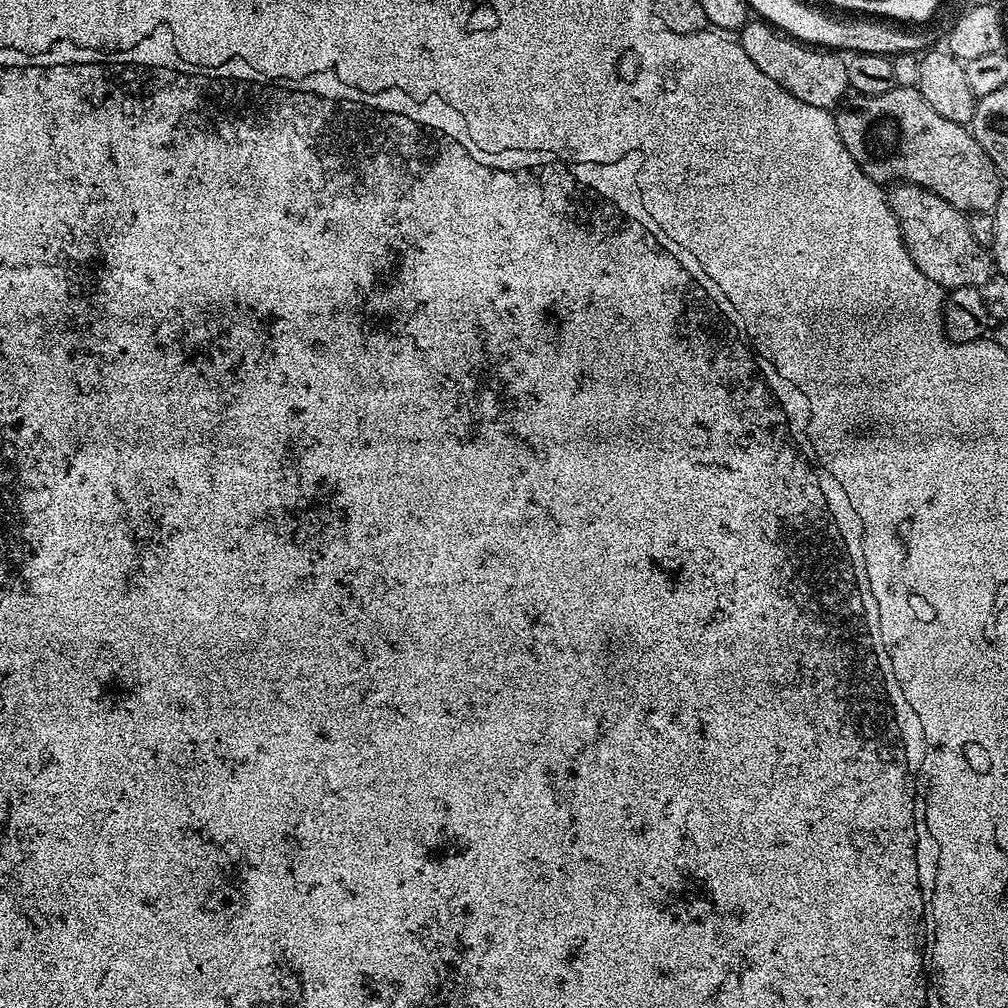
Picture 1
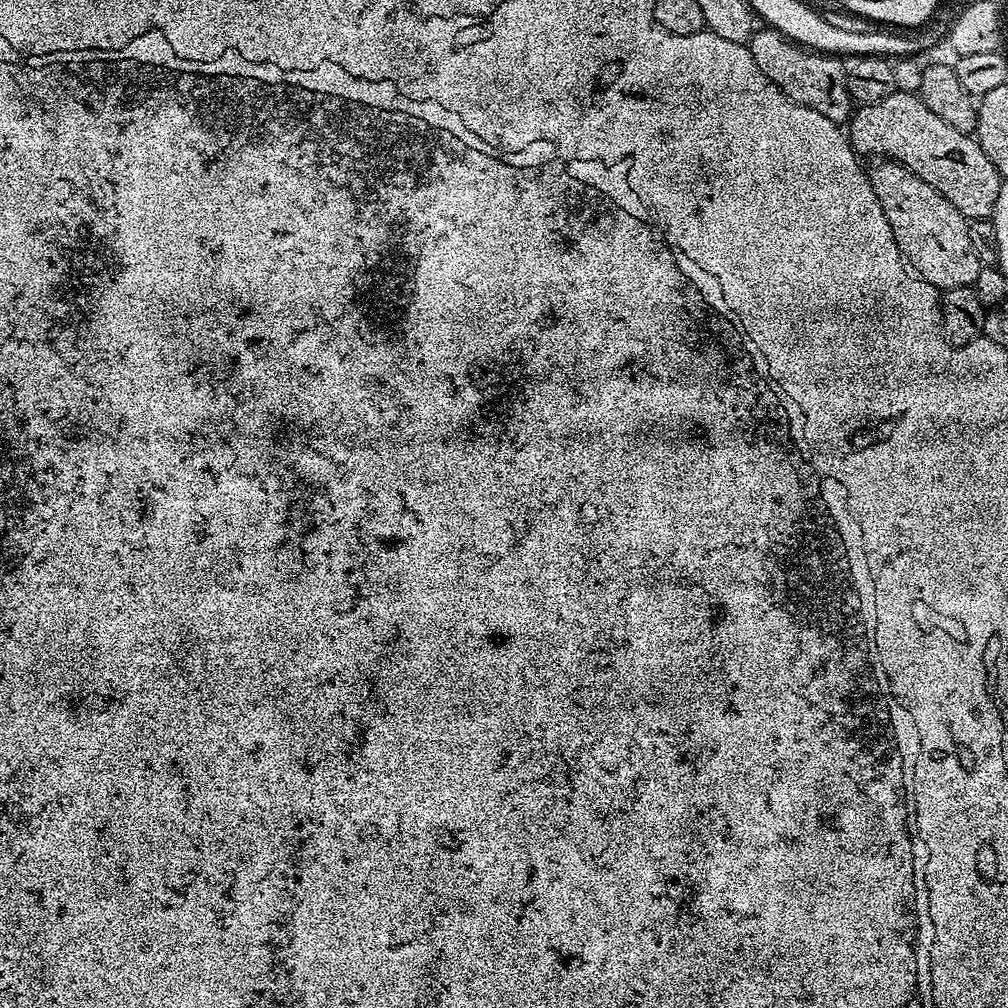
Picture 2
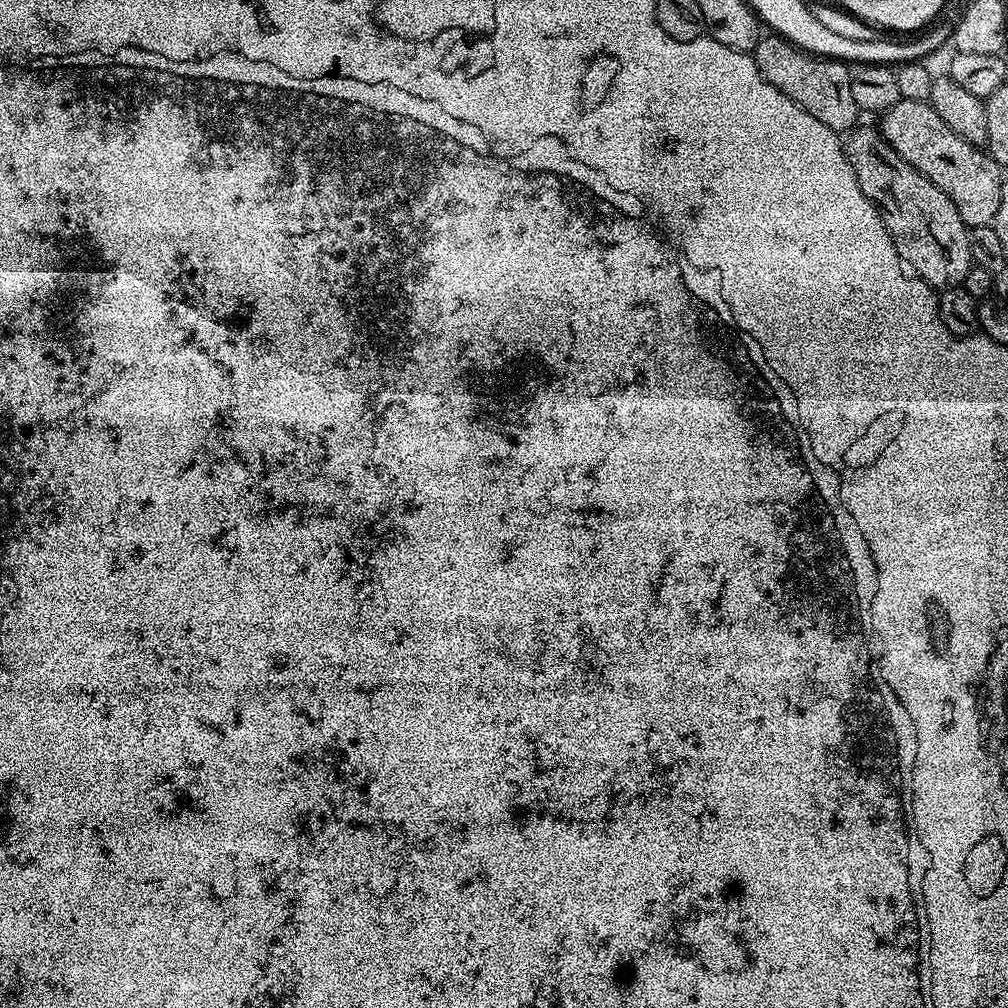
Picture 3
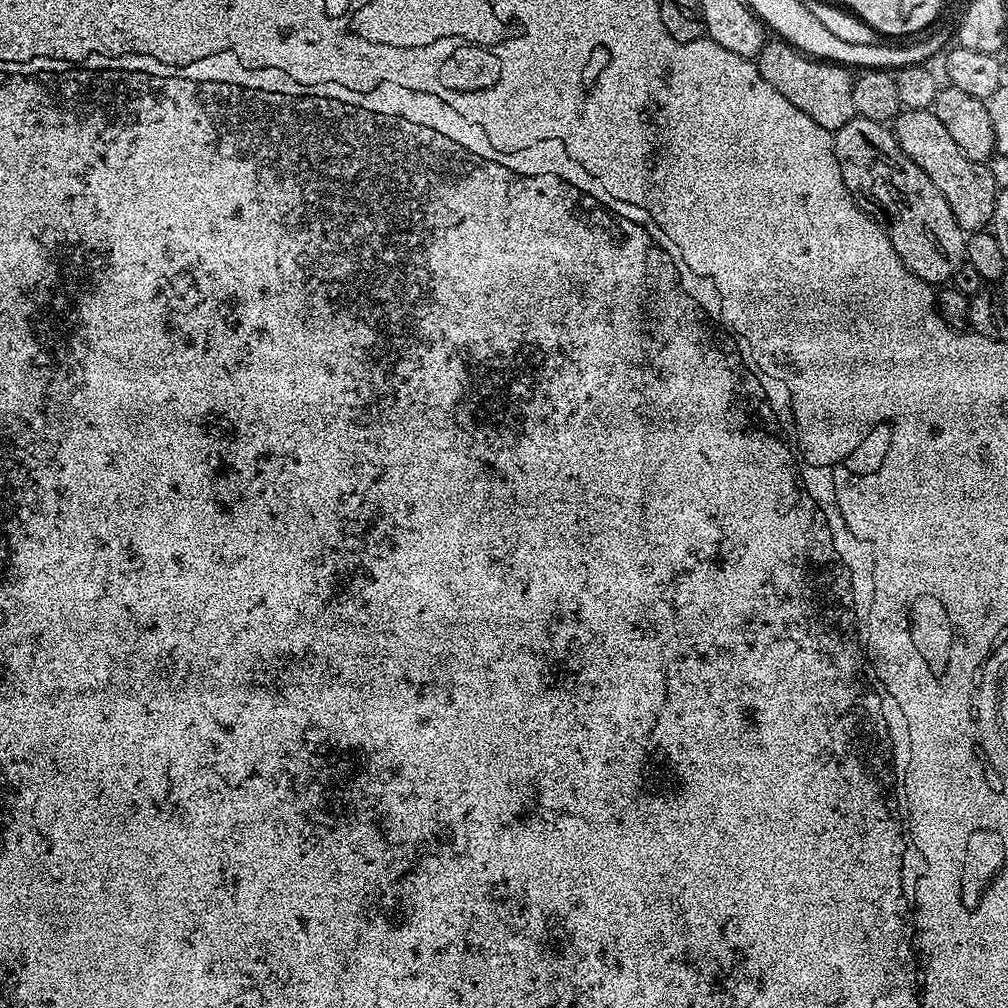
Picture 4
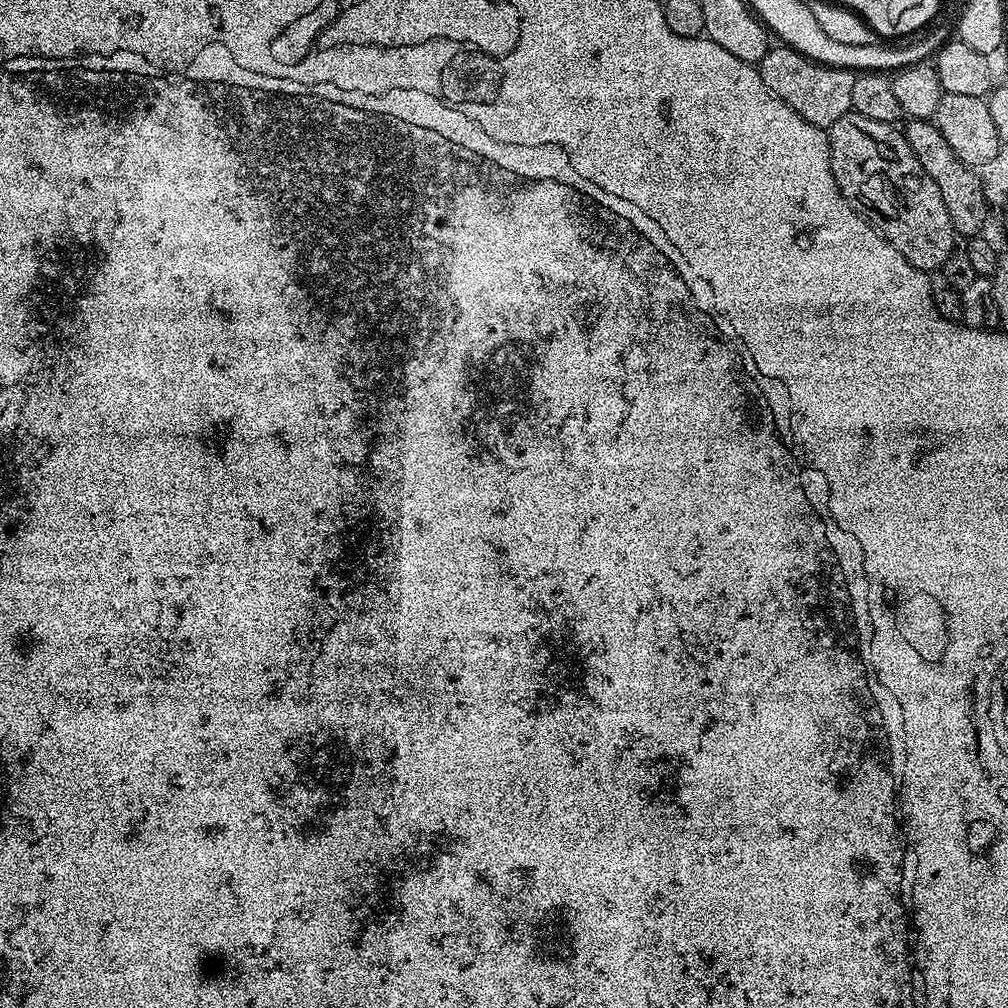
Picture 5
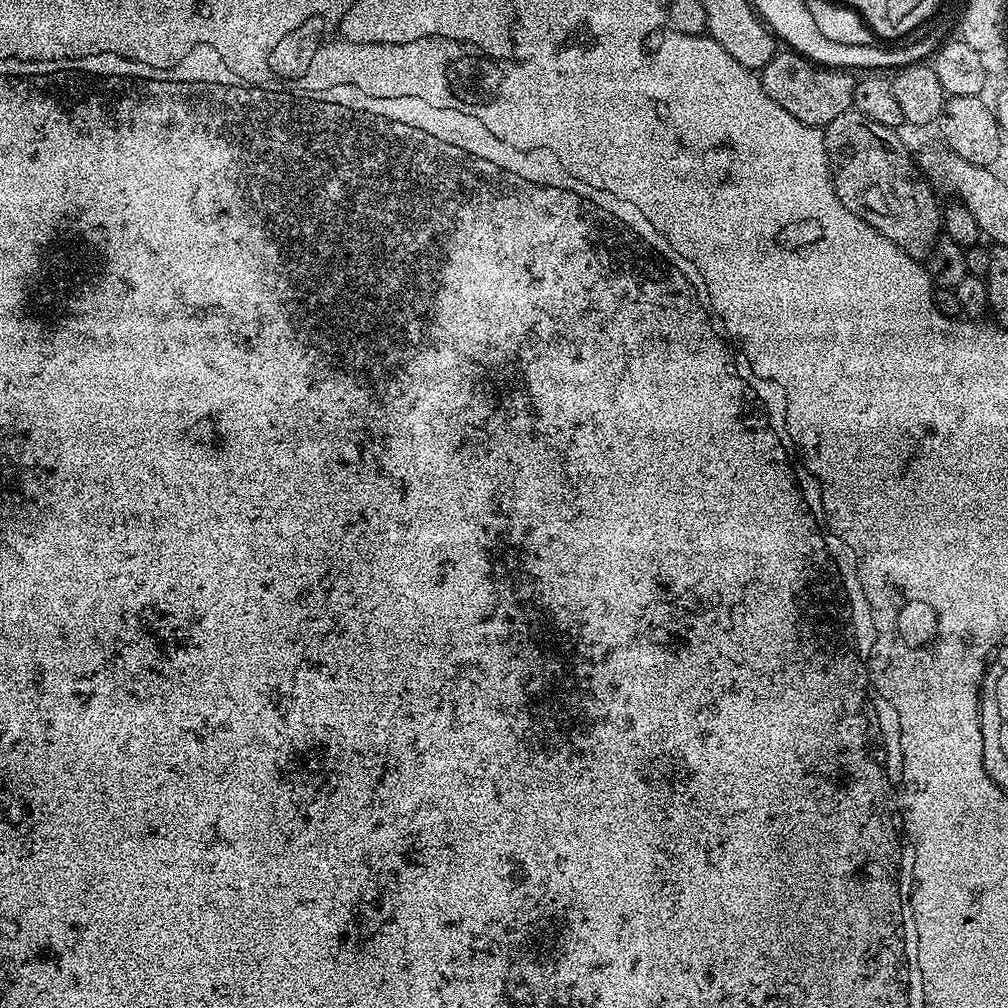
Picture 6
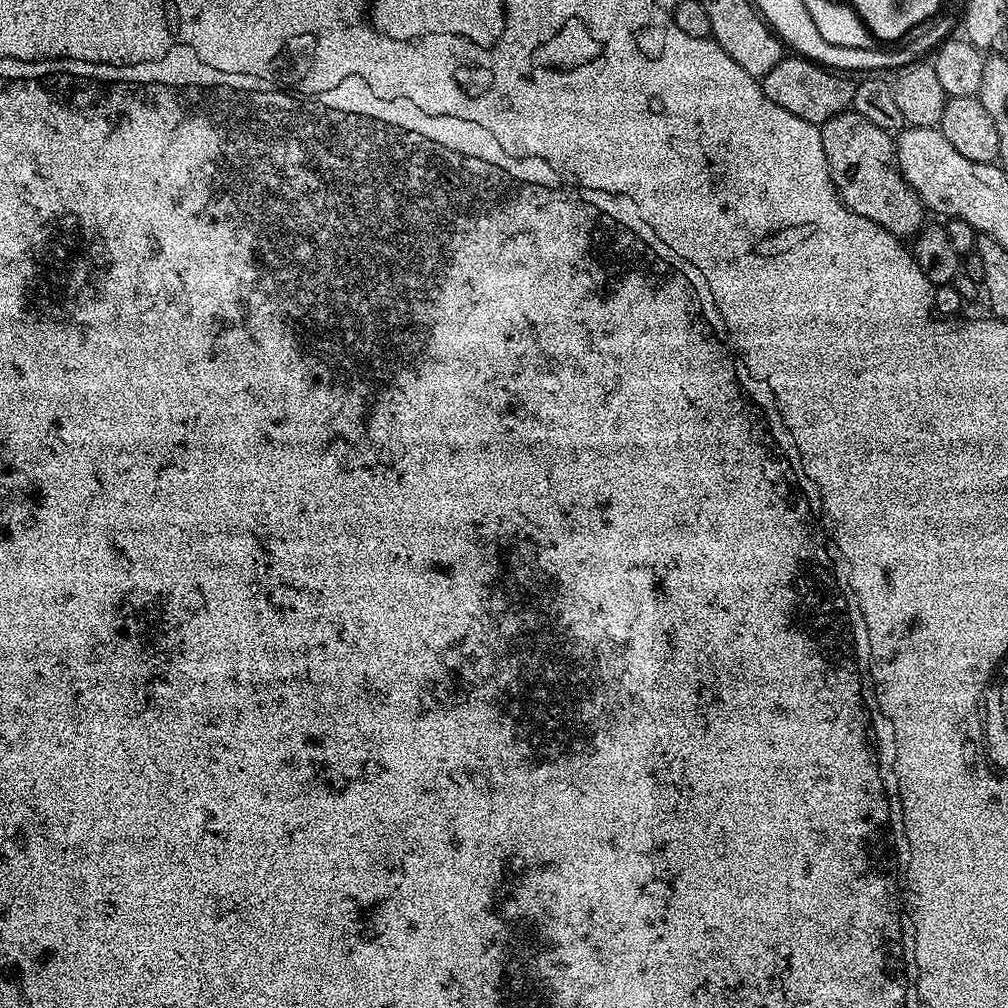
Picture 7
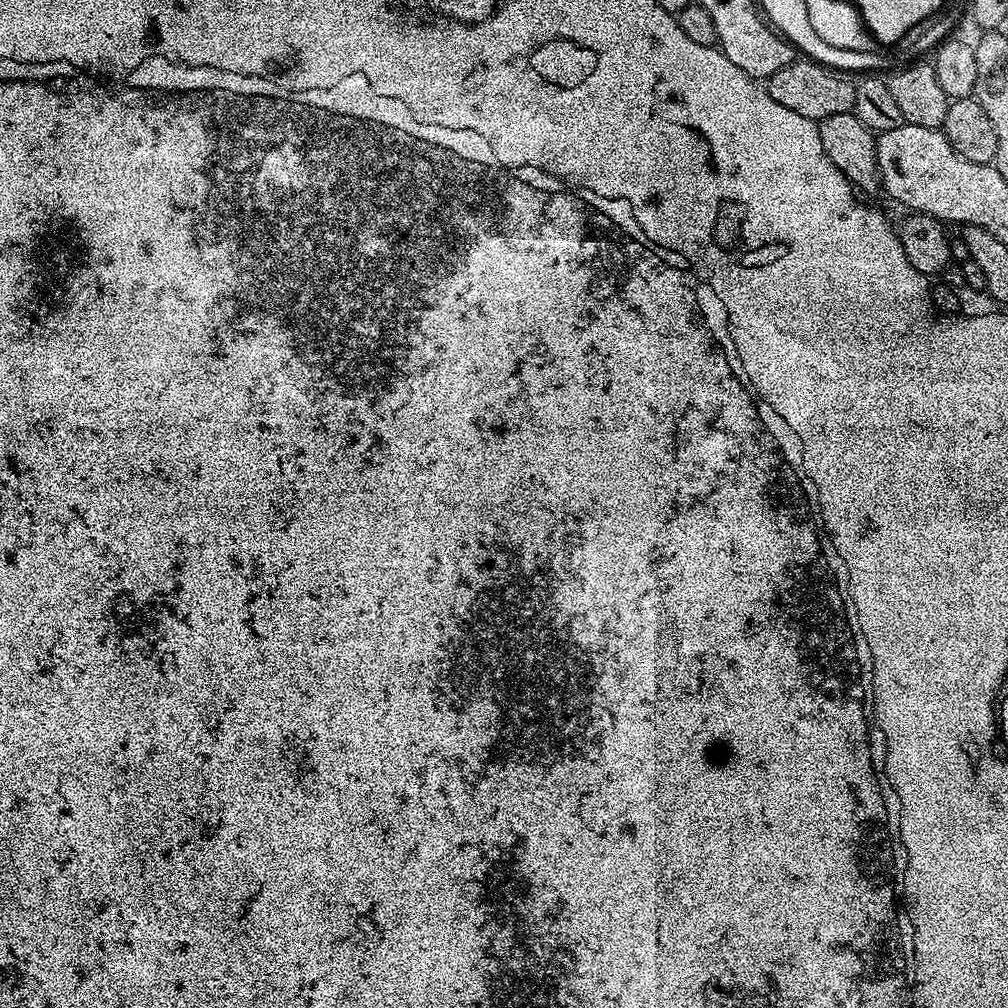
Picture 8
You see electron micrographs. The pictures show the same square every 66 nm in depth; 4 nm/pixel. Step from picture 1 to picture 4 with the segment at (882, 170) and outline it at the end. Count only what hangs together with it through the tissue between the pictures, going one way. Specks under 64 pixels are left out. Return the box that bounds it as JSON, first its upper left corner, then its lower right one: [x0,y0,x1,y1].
[894,108,998,234]

